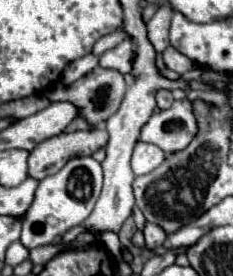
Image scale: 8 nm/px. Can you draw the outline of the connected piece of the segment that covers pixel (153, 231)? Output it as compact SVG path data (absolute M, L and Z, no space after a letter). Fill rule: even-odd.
M145 222L145 228L143 228L143 234L145 234L145 242L147 242L147 248L153 250L157 246L161 246L167 238L165 230L159 228L157 224L151 224L151 222Z

